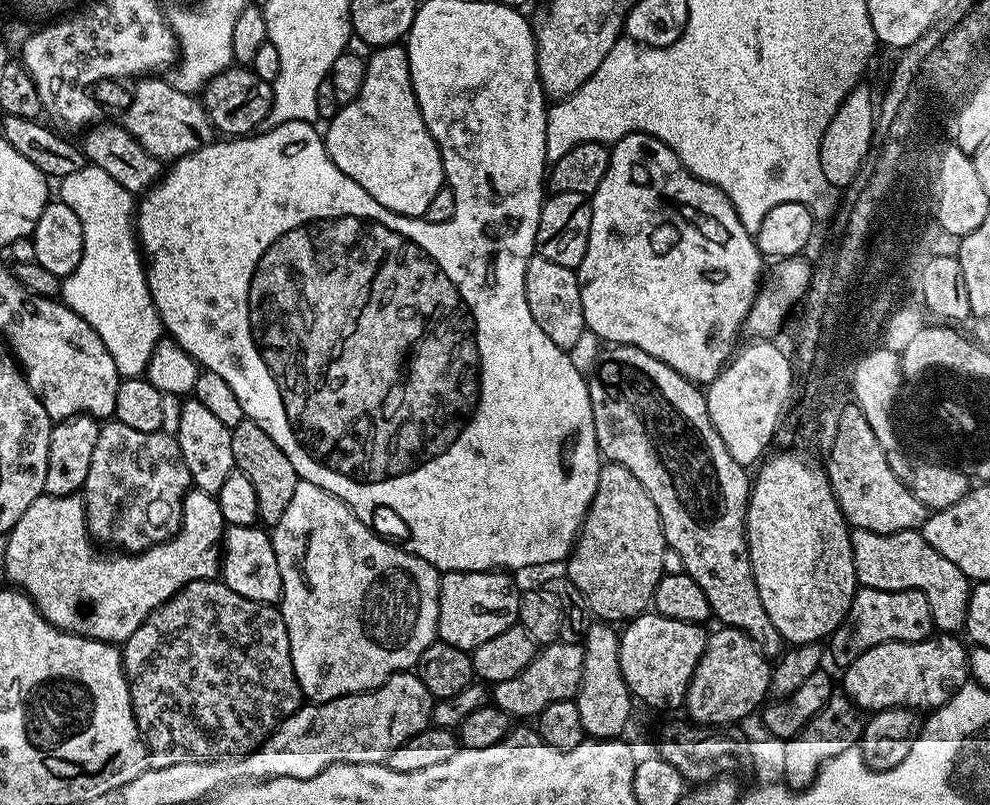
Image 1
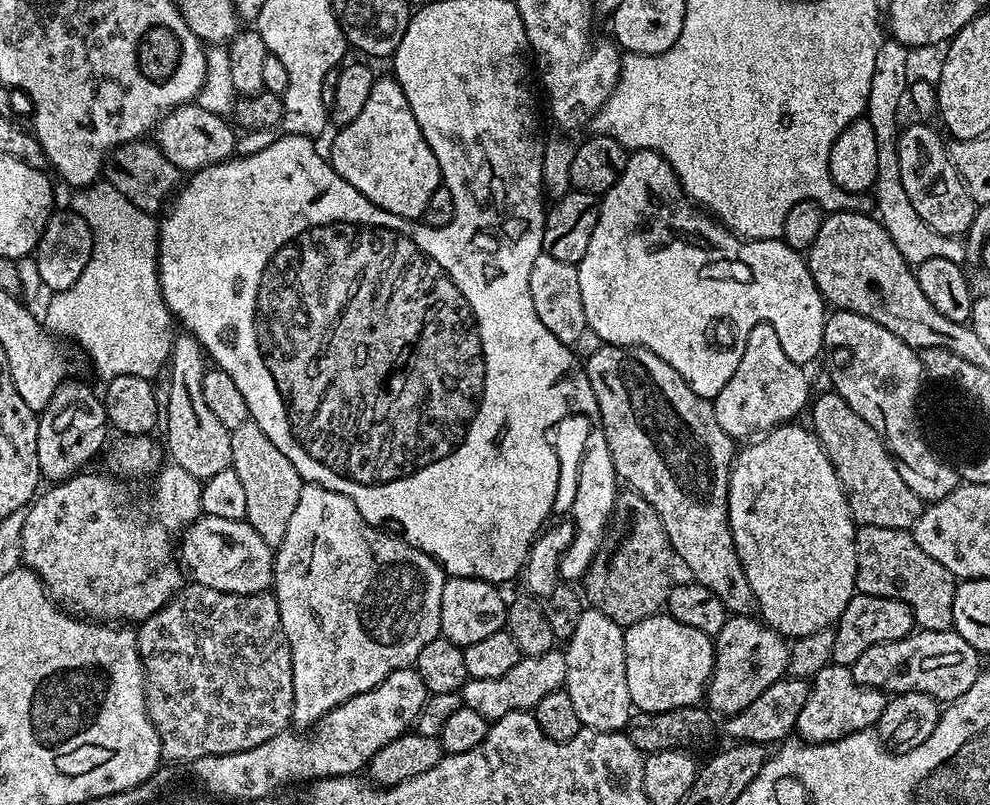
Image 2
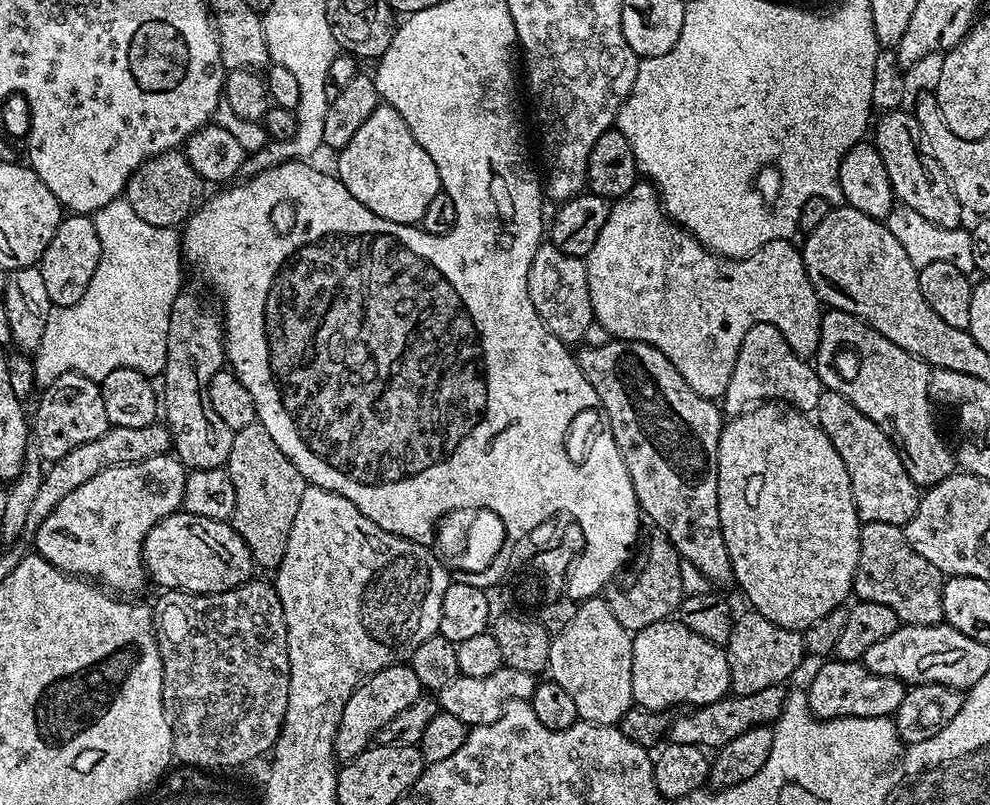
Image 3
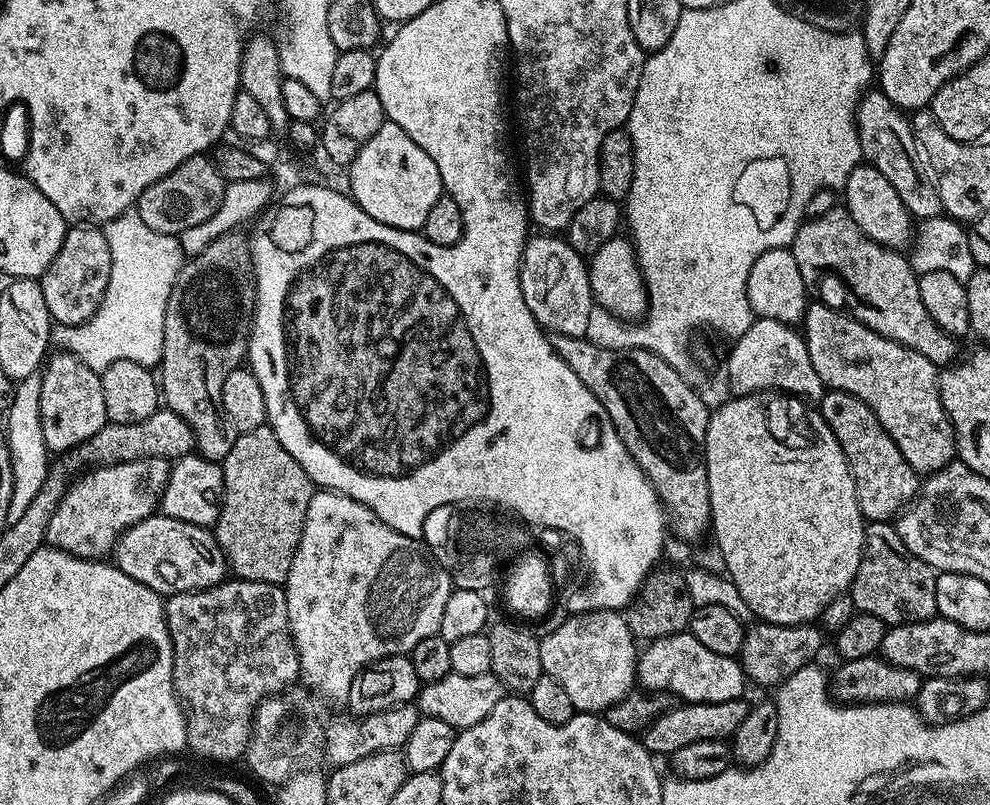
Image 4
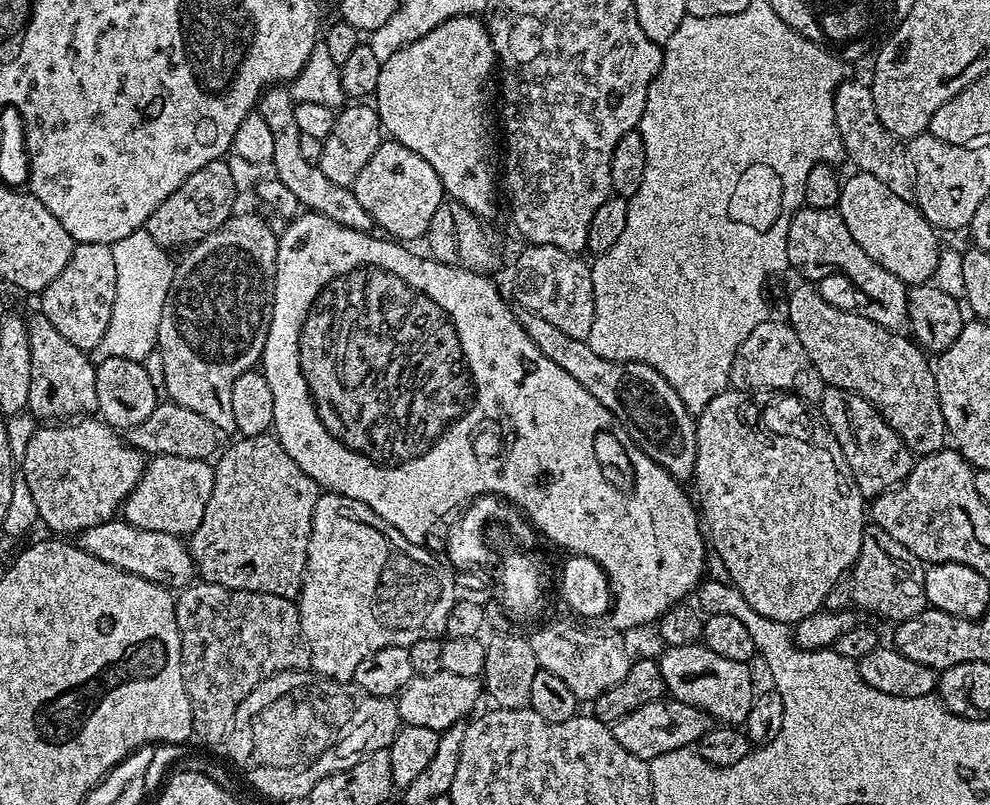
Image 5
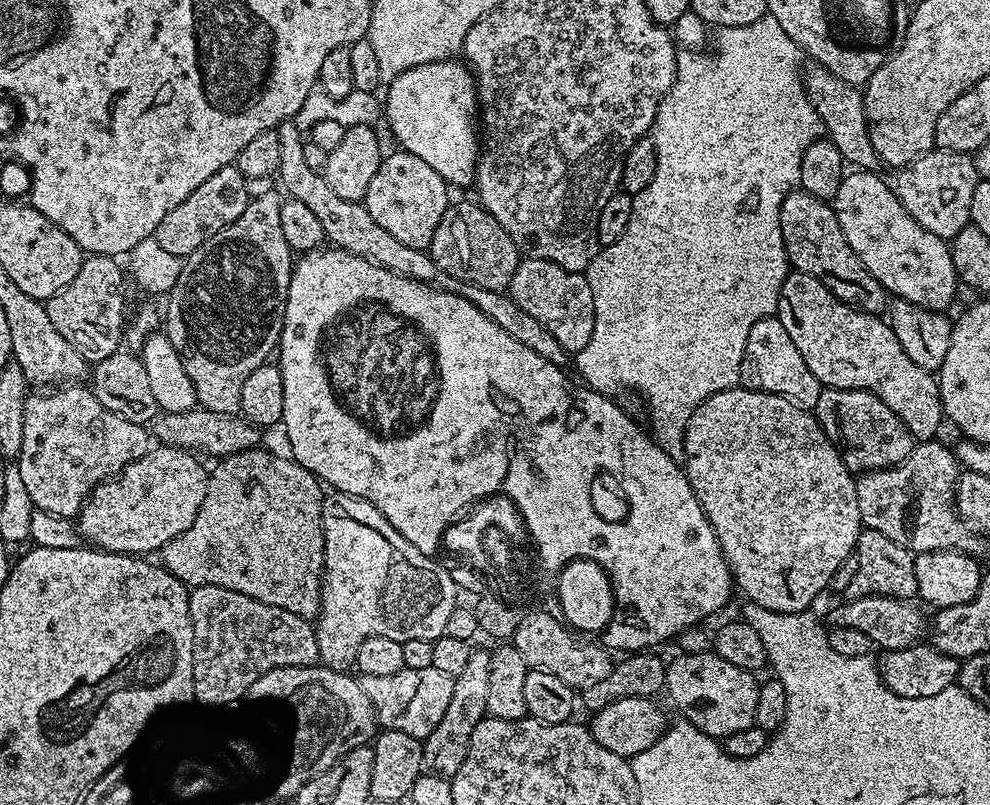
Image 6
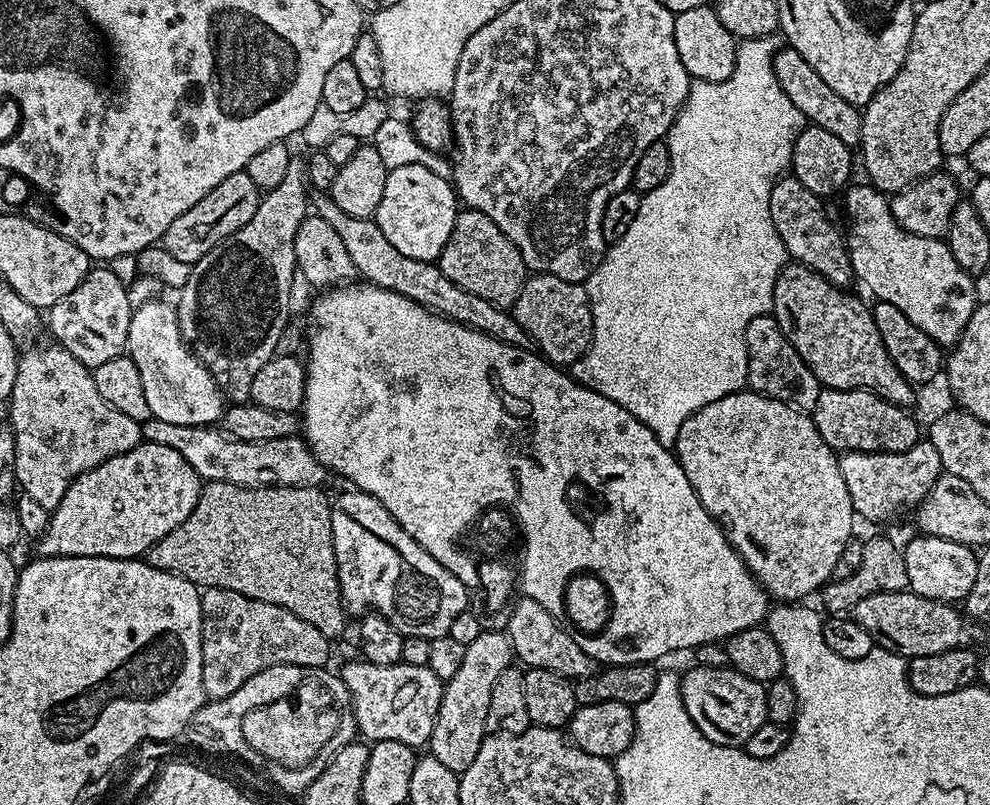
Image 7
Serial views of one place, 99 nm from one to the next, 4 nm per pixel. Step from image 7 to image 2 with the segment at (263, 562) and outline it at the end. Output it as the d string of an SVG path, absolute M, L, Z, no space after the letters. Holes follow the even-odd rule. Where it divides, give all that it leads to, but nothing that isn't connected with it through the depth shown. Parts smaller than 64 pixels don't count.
M248 421L242 426L231 429L232 434L232 463L231 467L238 474L238 479L242 481L242 487L246 493L246 514L244 520L248 522L254 530L258 530L258 538L266 542L274 550L280 547L282 538L286 538L286 525L290 522L290 517L294 514L294 506L298 506L298 498L302 481L298 470L262 434L262 430L254 421Z

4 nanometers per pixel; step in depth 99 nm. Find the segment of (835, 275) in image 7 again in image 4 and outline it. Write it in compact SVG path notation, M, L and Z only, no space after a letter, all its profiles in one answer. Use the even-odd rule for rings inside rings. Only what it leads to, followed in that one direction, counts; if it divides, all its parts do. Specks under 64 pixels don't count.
M843 206L831 208L826 214L805 219L790 245L794 262L802 270L805 284L812 286L823 272L833 272L844 279L844 284L856 295L854 315L870 330L918 350L937 366L948 366L957 359L957 337L946 334L926 314L922 294L918 294L918 273L912 268L911 259L895 248L884 248L874 242L850 218Z

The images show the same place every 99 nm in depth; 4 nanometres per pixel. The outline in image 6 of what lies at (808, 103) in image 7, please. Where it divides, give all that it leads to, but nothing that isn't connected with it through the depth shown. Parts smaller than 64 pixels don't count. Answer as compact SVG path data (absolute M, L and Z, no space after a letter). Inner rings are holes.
M812 66L809 72L807 69L803 73L802 79L804 90L816 108L818 118L822 118L827 139L832 140L834 146L838 146L845 162L856 170L879 169L881 162L870 142L870 134L868 133L863 91L857 85L842 82L837 76L819 66Z

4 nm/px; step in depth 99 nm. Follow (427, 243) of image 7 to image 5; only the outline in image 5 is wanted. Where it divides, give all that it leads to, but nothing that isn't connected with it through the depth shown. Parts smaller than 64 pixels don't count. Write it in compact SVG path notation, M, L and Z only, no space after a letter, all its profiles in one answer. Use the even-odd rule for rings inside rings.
M396 138L385 139L350 187L381 233L400 242L412 242L408 240L427 237L430 218L434 218L434 210L446 199L446 193L437 165L435 168L429 157L419 156L415 147L404 144Z

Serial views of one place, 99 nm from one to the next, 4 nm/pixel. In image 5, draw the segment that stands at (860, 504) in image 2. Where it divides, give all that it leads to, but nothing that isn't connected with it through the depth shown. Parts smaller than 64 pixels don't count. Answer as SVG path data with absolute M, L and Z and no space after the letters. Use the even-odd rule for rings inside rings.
M825 387L818 401L818 411L834 434L838 446L842 446L842 454L863 496L878 497L886 490L896 488L910 474L914 454L866 398L850 390Z

